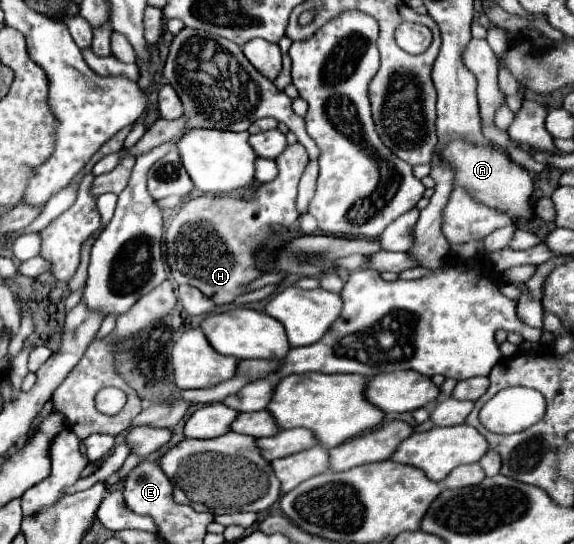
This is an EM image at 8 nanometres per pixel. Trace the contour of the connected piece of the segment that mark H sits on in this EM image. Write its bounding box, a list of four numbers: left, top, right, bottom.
[166,142,308,304]

